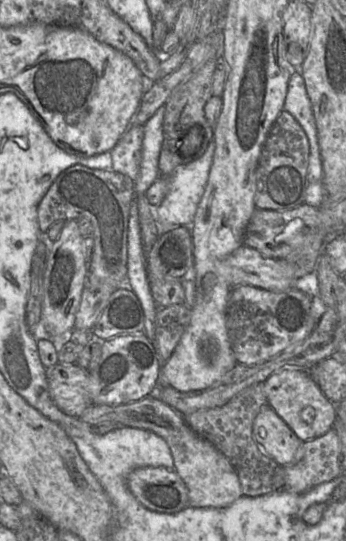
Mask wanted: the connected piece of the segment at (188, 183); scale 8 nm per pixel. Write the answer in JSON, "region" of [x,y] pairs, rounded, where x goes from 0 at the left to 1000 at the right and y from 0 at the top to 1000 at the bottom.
{"region":[[[613,259],[581,292],[514,307],[486,329],[486,355],[465,377],[448,384],[457,434],[486,429],[512,418],[546,418],[564,401],[569,381],[590,359],[616,299],[621,261]]]}

